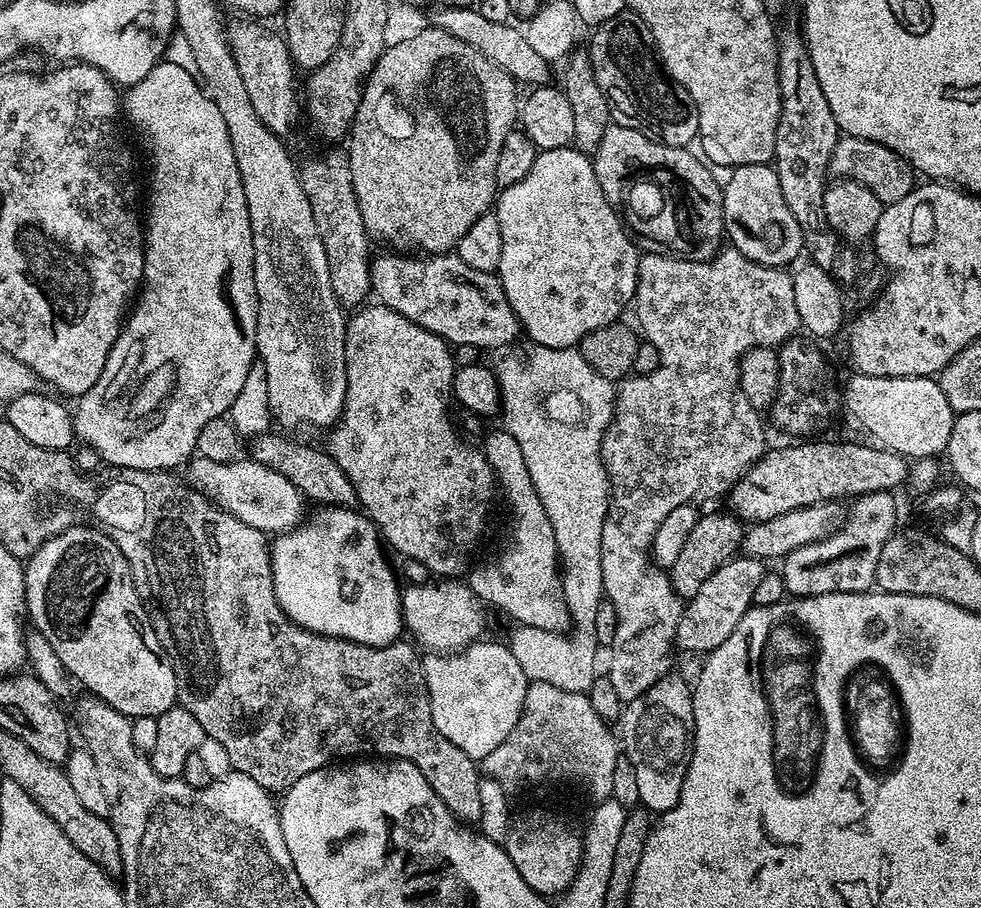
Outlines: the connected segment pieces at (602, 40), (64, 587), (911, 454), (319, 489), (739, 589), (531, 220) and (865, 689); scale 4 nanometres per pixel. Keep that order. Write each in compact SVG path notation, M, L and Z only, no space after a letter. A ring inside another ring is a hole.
M627 10L614 14L610 22L602 22L591 29L592 44L587 45L588 56L594 66L594 78L598 86L602 86L602 94L606 94L610 116L615 123L630 130L638 130L646 138L656 140L659 144L683 148L691 145L692 139L697 139L700 127L698 126L698 110L686 94L681 84L675 84L672 77L660 65L660 57L656 55L654 38L650 34L650 26L638 18L638 14Z
M76 524L73 528L65 526L59 533L49 537L44 544L40 545L40 549L33 556L27 557L24 569L26 614L30 619L31 627L35 631L42 633L46 640L50 642L50 645L54 648L54 654L58 654L61 658L62 666L65 667L66 672L73 681L78 682L78 680L81 680L88 687L87 691L89 693L92 693L99 700L105 700L110 706L114 706L114 710L126 714L129 718L137 718L136 716L155 718L166 710L170 710L177 703L174 666L171 658L168 657L167 650L162 646L162 642L158 638L155 626L152 625L152 618L145 601L142 599L140 591L137 590L136 583L132 580L132 571L128 565L128 560L124 556L123 549L107 531L96 526L93 527L87 528L84 524Z
M851 373L851 377L842 386L842 404L846 412L872 436L879 445L896 452L910 460L939 457L948 448L950 431L956 414L942 393L939 381L922 376L874 376Z
M269 430L260 436L251 437L251 459L274 470L274 474L282 474L282 478L286 478L286 482L294 485L300 491L300 495L309 501L318 500L322 506L341 508L350 508L357 503L356 491L350 478L346 478L342 466L338 466L338 462L334 462L334 458L329 456L327 451L320 449L319 452L316 448L307 448L306 445L299 444L296 440L287 440L279 434L284 435L279 431Z
M743 554L727 560L684 604L684 612L676 627L675 647L684 652L700 652L707 654L722 646L730 634L734 634L734 626L742 620L748 609L753 607L756 591L764 580L765 561L755 560Z
M579 148L537 151L530 174L499 193L494 211L502 230L502 258L498 269L502 290L506 290L506 298L520 319L523 335L528 335L533 345L576 348L586 334L617 323L623 317L620 315L624 307L633 303L636 294L641 253L633 237L622 227L616 209L606 194L602 194L591 159Z
M868 658L864 666L852 666L850 668L850 682L842 684L842 688L836 688L836 697L846 701L846 712L842 712L842 735L847 742L852 760L856 760L861 771L865 771L870 778L885 780L895 775L899 767L907 759L907 747L911 737L911 713L908 705L899 693L895 676L889 669L888 664Z

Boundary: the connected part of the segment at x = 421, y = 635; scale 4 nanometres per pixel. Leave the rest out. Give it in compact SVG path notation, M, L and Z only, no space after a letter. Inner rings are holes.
M440 578L432 583L436 584L412 584L403 589L400 601L405 629L409 633L412 631L411 639L428 652L457 652L467 644L475 644L485 635L485 609L481 600L474 595L467 583L459 579Z

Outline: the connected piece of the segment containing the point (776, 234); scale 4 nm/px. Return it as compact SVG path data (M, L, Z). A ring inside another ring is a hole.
M771 163L733 167L722 191L727 243L762 266L782 269L792 266L788 264L794 263L796 255L805 251L804 235L794 214L790 214L790 206L786 206L786 198L782 198L775 167Z

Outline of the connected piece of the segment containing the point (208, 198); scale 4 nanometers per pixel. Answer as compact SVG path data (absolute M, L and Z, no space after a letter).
M161 62L154 66L154 70L150 70L150 74L146 74L146 78L142 78L142 82L131 85L123 93L122 96L122 112L128 120L144 135L144 140L148 143L148 152L152 155L152 189L148 192L148 212L146 208L146 227L144 230L144 279L138 289L138 299L135 301L134 307L129 311L124 327L120 330L119 338L114 342L114 346L110 350L110 354L106 358L106 366L102 370L102 374L98 378L98 382L94 382L94 386L90 386L90 390L85 396L79 397L74 404L74 423L76 426L76 434L87 447L96 451L101 461L105 465L113 464L113 469L123 470L133 468L134 470L146 470L147 472L158 472L161 470L176 470L176 467L187 465L188 461L193 459L194 453L197 451L196 443L202 428L208 422L223 417L225 414L231 413L234 398L238 398L238 394L242 390L242 386L246 386L246 374L250 374L250 366L257 363L256 354L256 287L254 286L254 246L252 245L252 231L250 230L250 210L246 206L246 190L242 190L242 174L238 172L238 158L234 156L234 146L230 144L230 130L226 130L226 121L222 119L222 113L219 112L218 106L214 106L214 102L208 97L207 91L202 87L201 81L197 79L191 71L183 69L182 66L175 62Z

